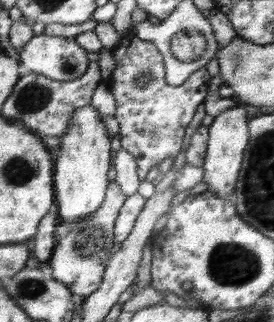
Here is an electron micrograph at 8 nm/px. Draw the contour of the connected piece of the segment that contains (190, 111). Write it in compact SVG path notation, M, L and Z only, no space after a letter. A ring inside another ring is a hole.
M132 33L120 39L116 53L116 67L112 72L108 85L116 100L114 117L120 124L121 147L131 153L137 161L137 174L144 180L146 173L171 157L180 163L182 155L182 137L186 125L194 119L196 107L204 101L210 74L205 67L195 71L182 84L171 86L165 80L165 65L162 54L153 41L145 41ZM140 72L152 72L153 81L150 84L138 84L136 76Z

